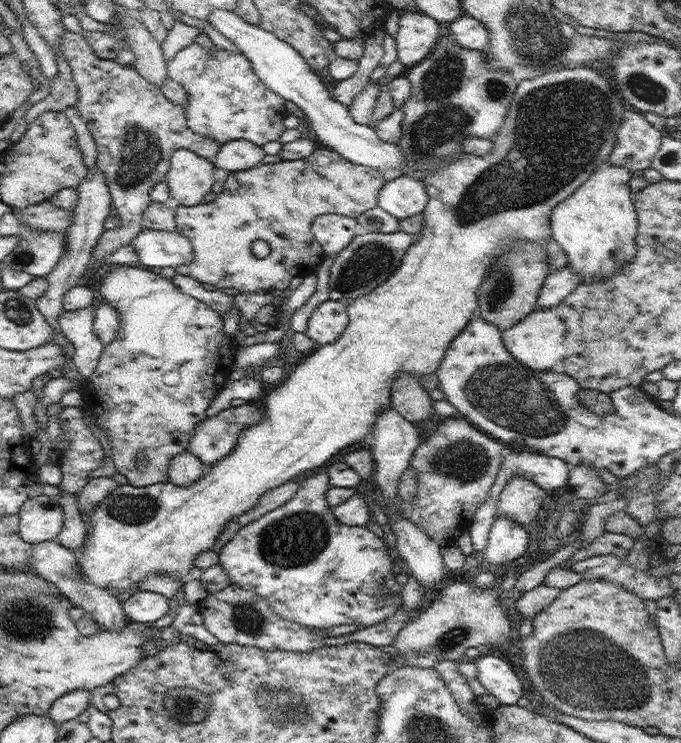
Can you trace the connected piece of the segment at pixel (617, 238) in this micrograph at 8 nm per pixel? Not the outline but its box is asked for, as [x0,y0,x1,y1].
[551,163,639,281]

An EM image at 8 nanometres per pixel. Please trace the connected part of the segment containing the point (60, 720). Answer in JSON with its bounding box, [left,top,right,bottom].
[49,688,91,726]

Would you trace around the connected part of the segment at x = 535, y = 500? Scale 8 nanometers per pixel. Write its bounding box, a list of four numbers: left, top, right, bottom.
[497,475,546,526]

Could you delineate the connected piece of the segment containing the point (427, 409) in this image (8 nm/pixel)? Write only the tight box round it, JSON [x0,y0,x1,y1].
[391,372,435,422]

